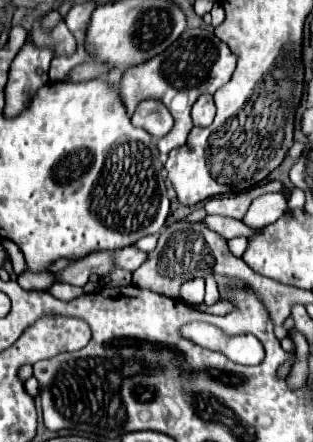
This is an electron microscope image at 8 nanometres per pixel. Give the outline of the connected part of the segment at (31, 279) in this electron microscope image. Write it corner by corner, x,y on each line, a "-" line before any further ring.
27,270
18,276
17,282
25,290
47,290
56,282
56,275
48,271
32,273

